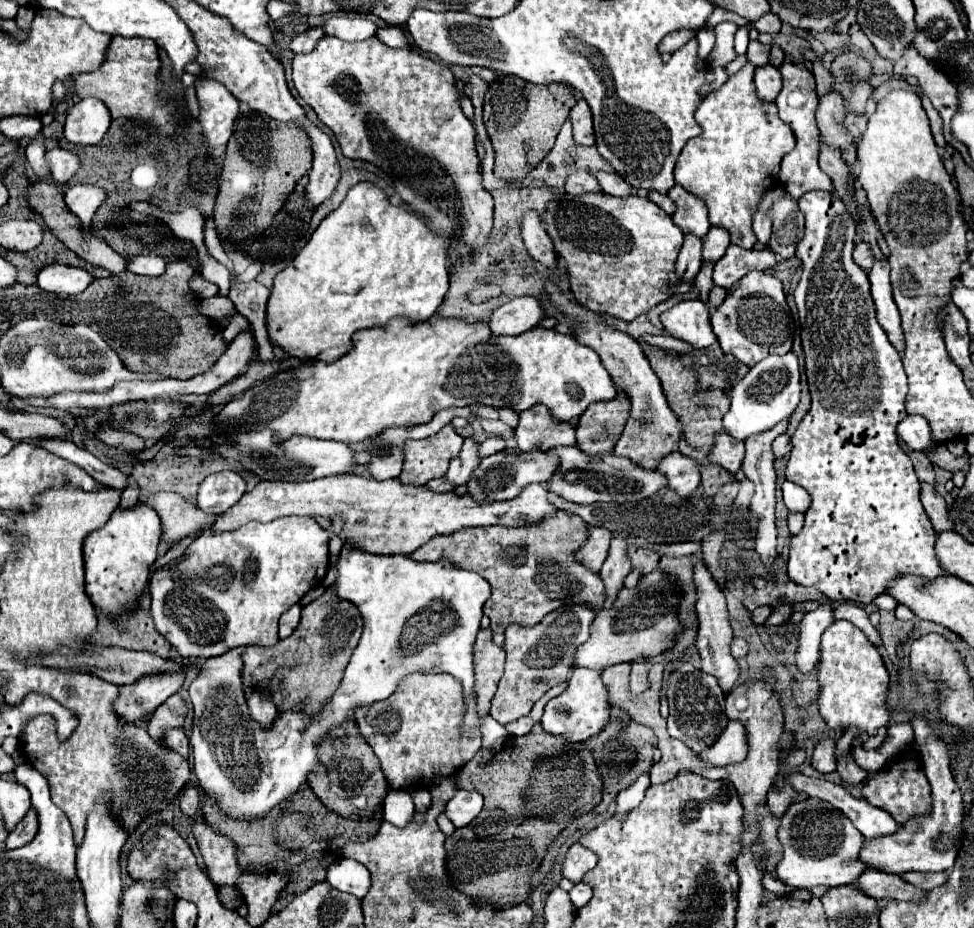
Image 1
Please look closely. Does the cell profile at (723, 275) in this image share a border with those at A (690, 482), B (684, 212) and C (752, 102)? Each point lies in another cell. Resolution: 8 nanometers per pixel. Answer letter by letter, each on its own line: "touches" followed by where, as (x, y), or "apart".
A: apart
B: apart
C: touches (741, 246)

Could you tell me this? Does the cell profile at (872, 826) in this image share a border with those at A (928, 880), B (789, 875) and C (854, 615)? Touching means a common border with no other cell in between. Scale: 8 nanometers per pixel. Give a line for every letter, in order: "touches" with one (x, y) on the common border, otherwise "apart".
A: apart
B: touches (842, 812)
C: apart

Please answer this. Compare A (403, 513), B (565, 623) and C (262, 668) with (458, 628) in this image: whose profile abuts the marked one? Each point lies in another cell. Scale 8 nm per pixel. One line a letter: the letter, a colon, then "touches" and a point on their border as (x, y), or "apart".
A: touches (375, 553)
B: touches (496, 720)
C: touches (346, 665)

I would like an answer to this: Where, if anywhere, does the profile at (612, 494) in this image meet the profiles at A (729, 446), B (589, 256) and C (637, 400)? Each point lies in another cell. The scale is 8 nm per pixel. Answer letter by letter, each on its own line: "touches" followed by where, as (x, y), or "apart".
A: apart
B: apart
C: touches (633, 462)

